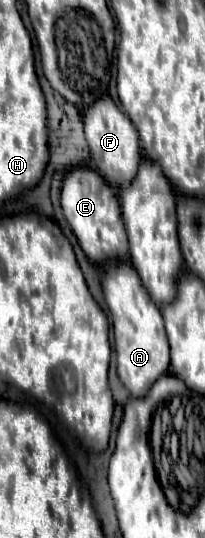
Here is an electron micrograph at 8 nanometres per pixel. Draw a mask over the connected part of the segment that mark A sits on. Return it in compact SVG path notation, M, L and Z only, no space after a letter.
M131 264L107 266L103 278L103 294L113 320L119 380L131 392L131 396L143 398L153 382L169 372L169 350L163 316L159 306L147 296Z

